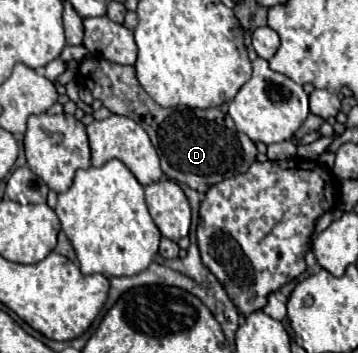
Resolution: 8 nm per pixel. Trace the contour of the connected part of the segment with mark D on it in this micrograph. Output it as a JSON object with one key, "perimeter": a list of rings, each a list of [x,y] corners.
{"perimeter":[[[88,57],[78,67],[80,83],[90,89],[94,99],[100,99],[110,113],[124,115],[134,119],[148,131],[152,145],[158,151],[162,173],[180,183],[206,193],[208,187],[242,175],[248,171],[252,161],[256,161],[256,145],[244,135],[238,133],[230,115],[220,109],[190,109],[190,107],[160,107],[154,99],[140,87],[134,67],[112,63],[102,57]]]}

